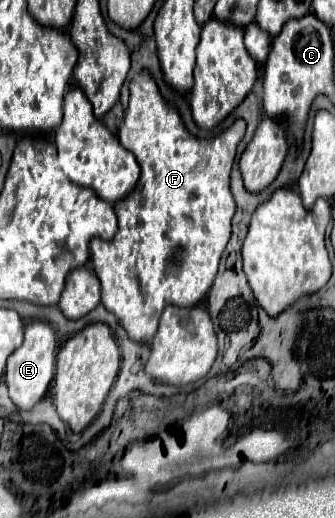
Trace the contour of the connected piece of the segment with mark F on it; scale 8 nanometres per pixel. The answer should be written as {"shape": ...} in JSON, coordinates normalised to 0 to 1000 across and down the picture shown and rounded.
{"shape":[[[439,139],[403,147],[385,174],[385,205],[349,263],[367,286],[403,297],[421,320],[421,344],[397,375],[379,386],[355,386],[355,394],[343,394],[355,444],[337,463],[290,459],[272,467],[272,506],[284,529],[301,541],[307,591],[349,610],[355,625],[379,637],[391,656],[445,660],[469,641],[475,610],[499,587],[594,587],[648,533],[660,490],[690,459],[701,390],[684,367],[684,336],[707,278],[731,263],[731,236],[701,232],[701,239],[666,259],[630,270],[588,270],[552,251],[534,216],[487,193],[463,154]]]}

